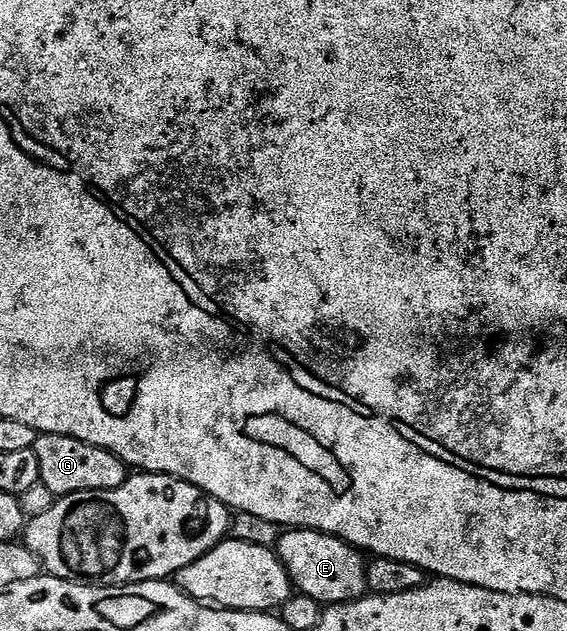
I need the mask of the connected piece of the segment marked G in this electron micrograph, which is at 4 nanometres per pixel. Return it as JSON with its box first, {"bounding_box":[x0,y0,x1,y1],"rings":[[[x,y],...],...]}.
{"bounding_box":[35,434,129,496],"rings":[[[39,434],[35,440],[35,455],[39,469],[39,481],[57,496],[82,490],[112,490],[121,488],[129,476],[129,467],[115,454],[93,444],[85,444],[76,438],[60,434]]]}

